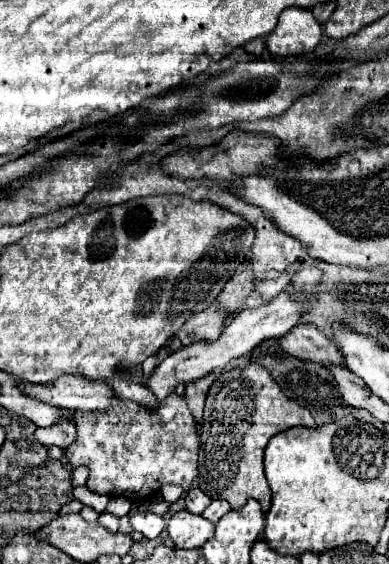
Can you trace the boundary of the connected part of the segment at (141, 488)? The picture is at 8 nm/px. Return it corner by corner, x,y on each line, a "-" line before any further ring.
172,391
158,407
148,409
130,399
112,399
112,407
96,413
74,413
76,417
76,441
66,449
66,459
70,469
80,465
88,467
90,475
86,487
100,495
120,495
134,503
146,503
160,497
162,485
180,485
188,489
198,475
198,447
200,447
200,427
186,405
186,399

